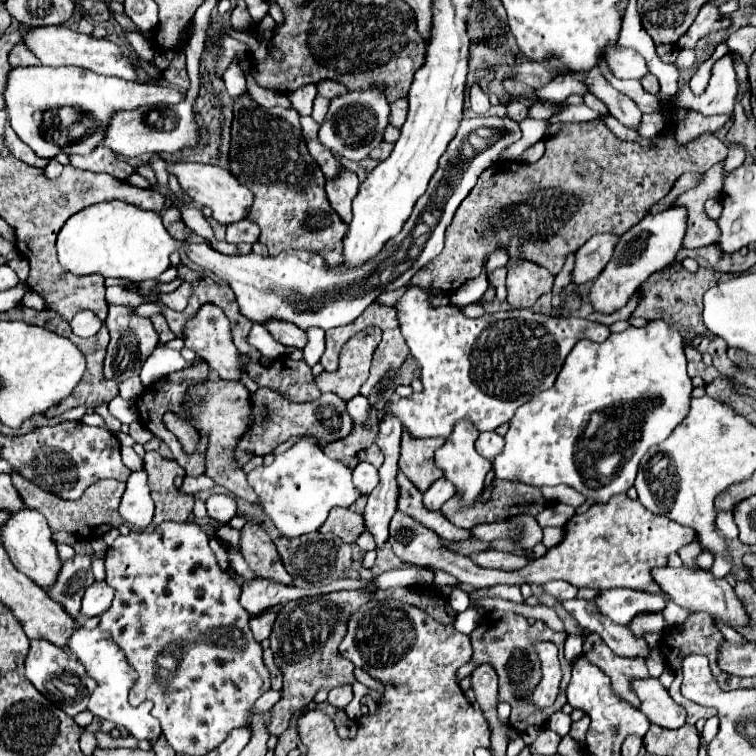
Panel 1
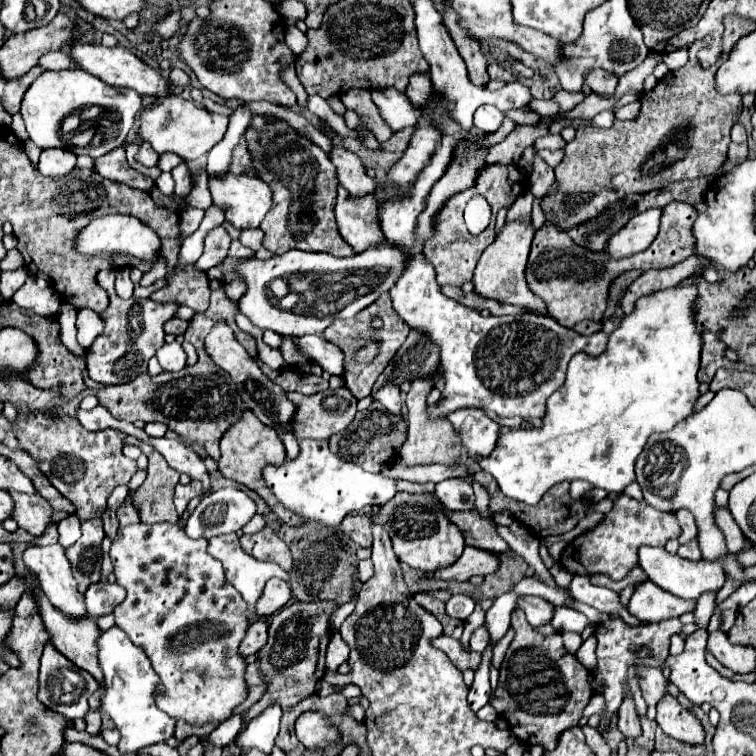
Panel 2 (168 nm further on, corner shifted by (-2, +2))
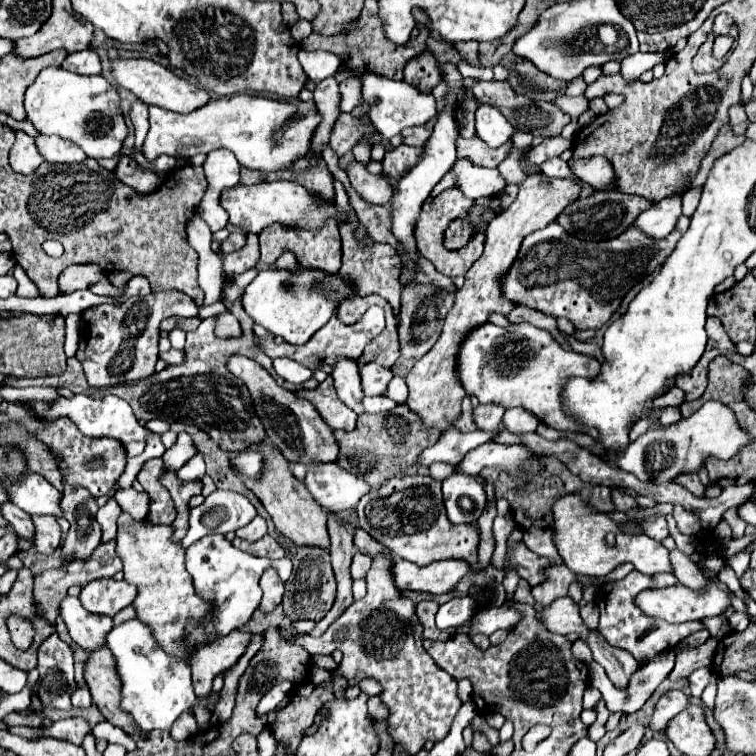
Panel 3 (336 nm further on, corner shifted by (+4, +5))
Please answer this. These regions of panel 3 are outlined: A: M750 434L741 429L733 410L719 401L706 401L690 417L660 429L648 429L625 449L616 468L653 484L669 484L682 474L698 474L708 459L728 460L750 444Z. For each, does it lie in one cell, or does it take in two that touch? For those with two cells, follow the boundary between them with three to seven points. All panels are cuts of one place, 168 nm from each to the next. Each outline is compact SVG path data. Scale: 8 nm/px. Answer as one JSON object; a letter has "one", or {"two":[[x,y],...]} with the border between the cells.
{"A":"one"}

